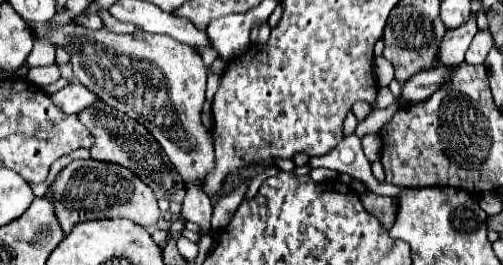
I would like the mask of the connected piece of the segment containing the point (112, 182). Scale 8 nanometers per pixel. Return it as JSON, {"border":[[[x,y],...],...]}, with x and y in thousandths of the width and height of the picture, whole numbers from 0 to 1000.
{"border":[[[185,596],[145,604],[105,672],[89,740],[101,747],[105,808],[129,891],[165,830],[252,823],[284,860],[304,853],[316,830],[316,785],[304,717],[272,657],[225,611],[197,611]]]}

